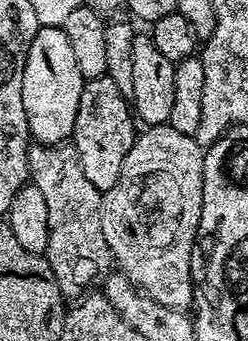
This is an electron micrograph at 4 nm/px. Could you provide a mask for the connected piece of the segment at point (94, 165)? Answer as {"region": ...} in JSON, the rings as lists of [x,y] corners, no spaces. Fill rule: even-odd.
{"region":[[[109,74],[88,80],[79,97],[79,113],[75,113],[71,145],[79,153],[79,161],[83,165],[83,173],[87,173],[87,181],[91,181],[97,191],[104,193],[111,189],[111,185],[115,185],[115,181],[119,181],[119,173],[127,161],[127,153],[131,153],[138,134],[139,127],[135,122],[135,112],[130,100],[119,89],[119,85],[111,81]]]}

